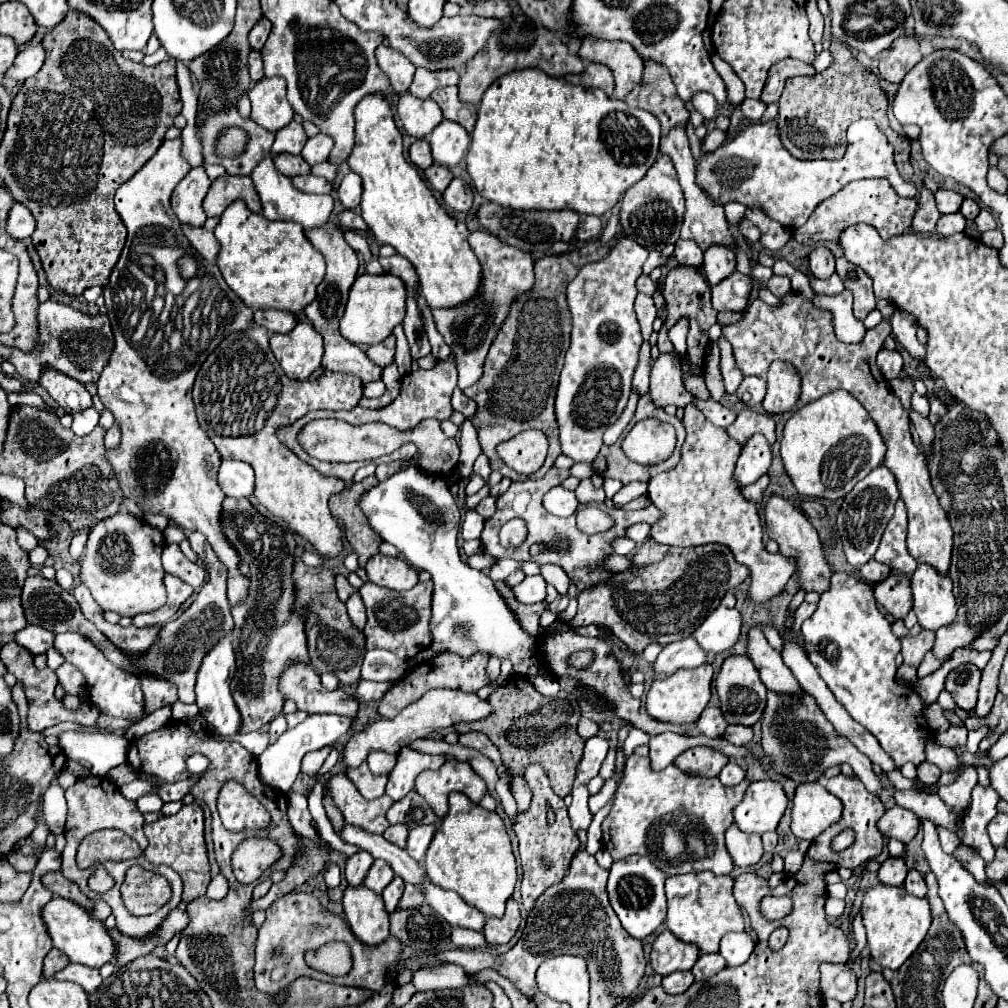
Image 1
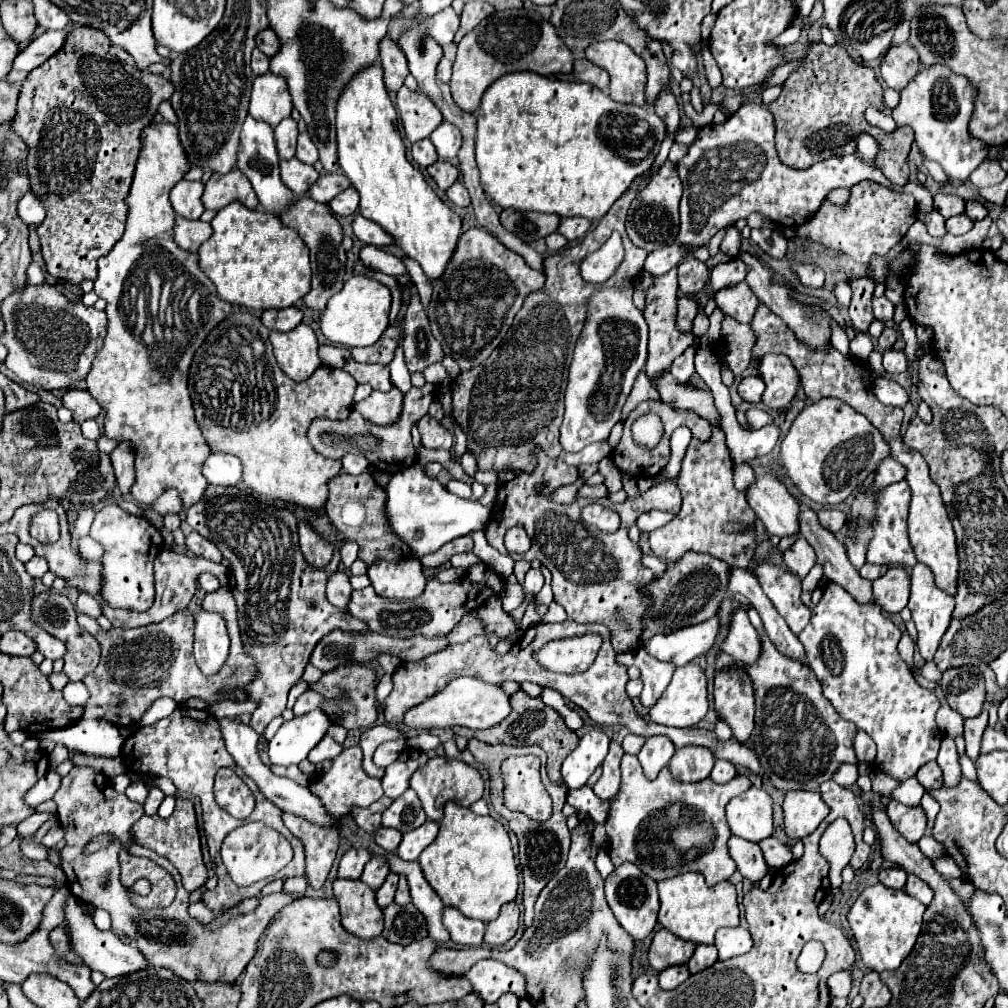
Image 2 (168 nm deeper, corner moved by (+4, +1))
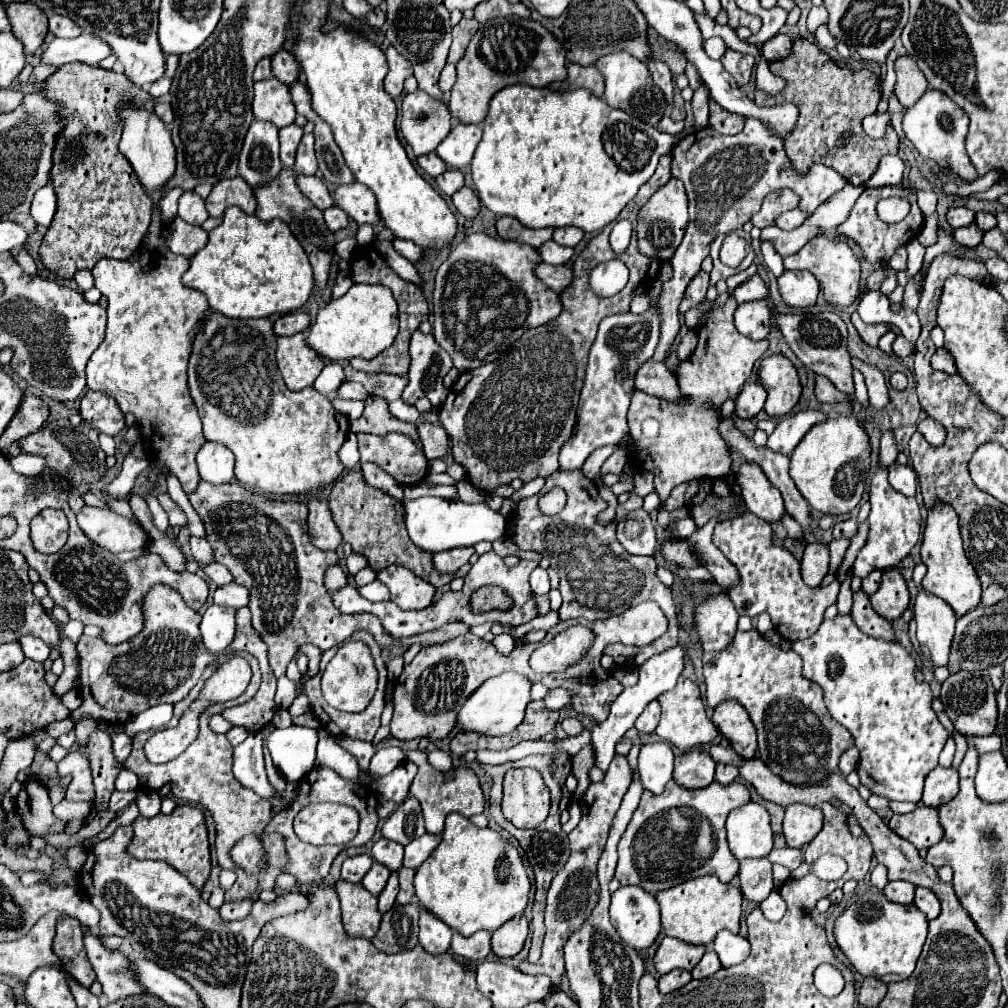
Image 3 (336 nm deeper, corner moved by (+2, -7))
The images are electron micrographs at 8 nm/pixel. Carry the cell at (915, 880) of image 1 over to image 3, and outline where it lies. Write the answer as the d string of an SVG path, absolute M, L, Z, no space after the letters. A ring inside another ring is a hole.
M917 887L917 891L915 891L915 905L927 915L927 919L935 919L939 915L939 899L929 889Z

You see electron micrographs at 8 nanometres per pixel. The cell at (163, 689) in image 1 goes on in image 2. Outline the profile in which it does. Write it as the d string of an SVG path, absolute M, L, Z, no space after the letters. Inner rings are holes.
M221 587L216 592L206 594L203 609L222 615L231 642L227 663L223 665L219 675L213 675L209 679L205 679L201 671L197 671L193 659L191 613L179 611L177 615L171 615L169 619L155 625L145 625L137 629L117 629L117 631L105 631L99 627L97 619L79 613L77 621L81 623L81 627L85 627L91 635L95 635L95 639L101 643L101 663L93 673L89 673L89 677L83 679L83 683L91 693L89 701L85 703L83 719L105 719L117 727L127 727L137 723L159 697L171 697L177 703L189 697L199 697L203 701L213 703L217 693L226 693L227 699L246 701L245 683L253 679L255 667L251 665L251 659L245 655L245 651L241 651L237 607L230 589ZM113 699L121 699L121 703L113 703Z

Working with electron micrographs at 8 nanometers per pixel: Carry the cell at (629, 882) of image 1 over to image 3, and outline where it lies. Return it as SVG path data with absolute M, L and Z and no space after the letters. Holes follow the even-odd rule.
M619 887L611 895L611 921L621 939L641 951L653 945L661 931L661 915L655 895L641 887Z

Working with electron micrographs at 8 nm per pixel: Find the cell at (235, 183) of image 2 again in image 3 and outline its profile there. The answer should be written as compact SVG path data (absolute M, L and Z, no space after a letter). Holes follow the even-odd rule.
M239 175L233 179L219 181L211 189L205 203L207 203L207 211L211 217L223 217L225 209L231 205L237 205L247 215L253 215L255 207L257 207L257 201L255 201L251 187Z

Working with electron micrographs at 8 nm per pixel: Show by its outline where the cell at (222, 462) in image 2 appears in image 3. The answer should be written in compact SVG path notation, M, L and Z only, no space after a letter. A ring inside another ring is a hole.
M205 441L197 451L199 475L209 483L229 483L233 479L233 463L233 453L223 443Z

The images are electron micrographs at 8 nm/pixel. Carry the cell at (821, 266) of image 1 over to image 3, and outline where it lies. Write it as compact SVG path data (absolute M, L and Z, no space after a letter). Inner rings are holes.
M785 271L779 279L779 293L789 307L811 307L819 295L819 281L809 271Z

